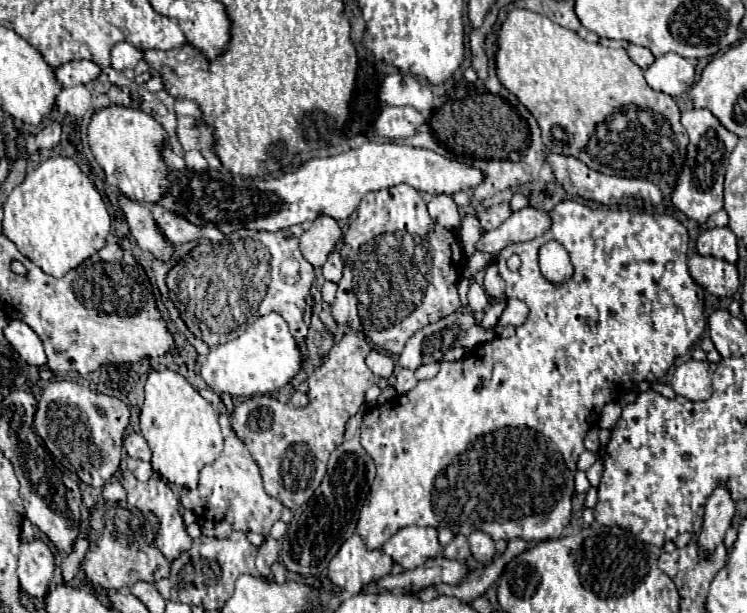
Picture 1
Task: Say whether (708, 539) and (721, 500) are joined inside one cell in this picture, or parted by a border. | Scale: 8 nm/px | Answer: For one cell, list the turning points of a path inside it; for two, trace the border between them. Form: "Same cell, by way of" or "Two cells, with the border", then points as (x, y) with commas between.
Same cell, by way of (710, 504)

